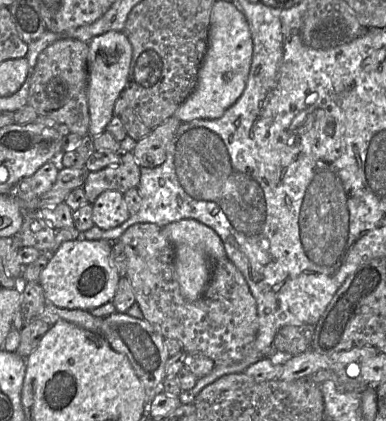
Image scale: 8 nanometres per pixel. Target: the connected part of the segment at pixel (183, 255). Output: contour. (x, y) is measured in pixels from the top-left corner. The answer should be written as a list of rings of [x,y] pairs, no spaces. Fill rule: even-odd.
[[[182,219],[163,227],[174,249],[174,269],[182,295],[189,301],[198,300],[211,278],[213,263],[226,255],[219,235],[210,227],[194,219]]]

